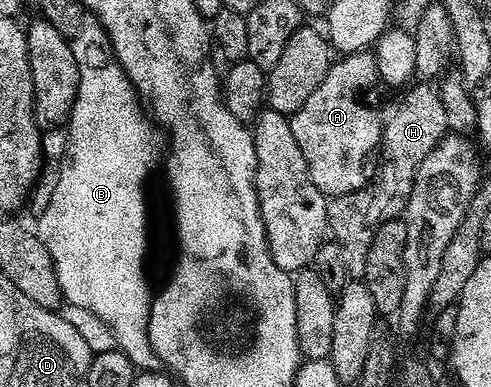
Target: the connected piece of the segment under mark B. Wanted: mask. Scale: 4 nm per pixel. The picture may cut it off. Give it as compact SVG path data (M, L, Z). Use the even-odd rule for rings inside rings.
M85 18L70 43L74 62L78 62L78 94L66 125L68 157L60 168L52 201L45 206L40 221L34 224L34 231L46 250L50 250L61 297L102 318L117 336L119 351L130 358L132 365L140 370L152 370L158 364L148 337L148 309L152 306L154 288L148 285L144 259L148 256L148 171L152 168L154 124L146 118L136 89L116 61L112 44L99 20Z

